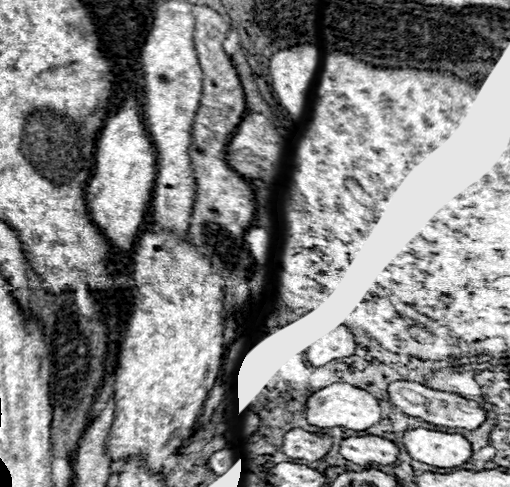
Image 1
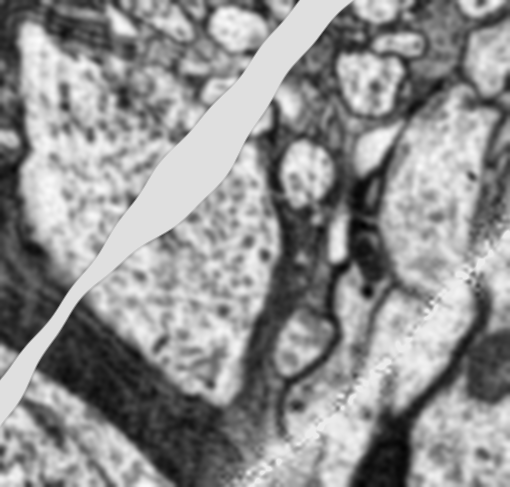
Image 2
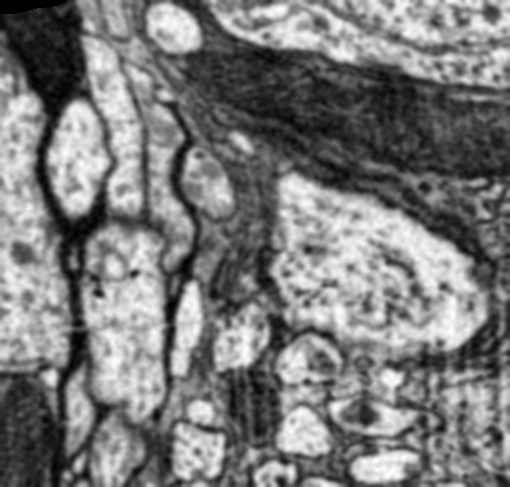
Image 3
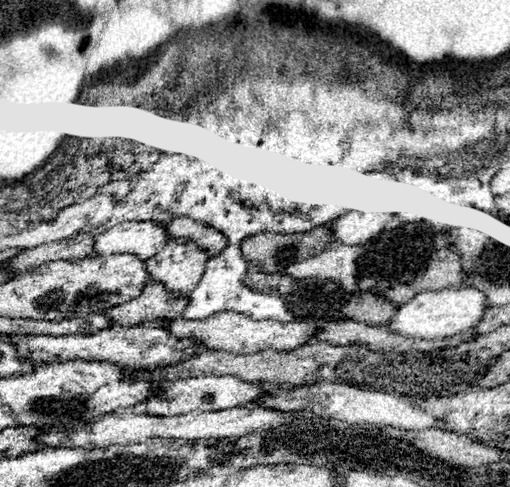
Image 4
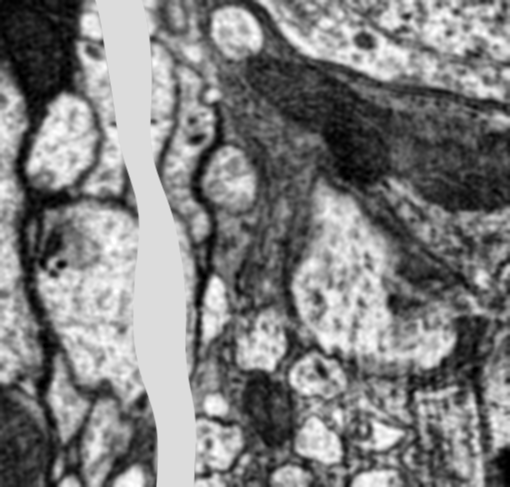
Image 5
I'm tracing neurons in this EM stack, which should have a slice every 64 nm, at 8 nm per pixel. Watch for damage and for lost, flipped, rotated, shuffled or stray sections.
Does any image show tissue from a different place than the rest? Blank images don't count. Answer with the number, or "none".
4

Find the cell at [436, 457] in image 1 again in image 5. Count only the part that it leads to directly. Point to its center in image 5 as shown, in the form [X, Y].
[366, 486]

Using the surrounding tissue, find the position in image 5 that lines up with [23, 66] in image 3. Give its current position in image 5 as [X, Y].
[19, 73]

